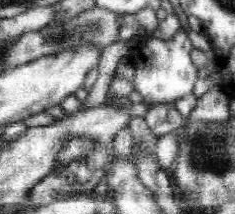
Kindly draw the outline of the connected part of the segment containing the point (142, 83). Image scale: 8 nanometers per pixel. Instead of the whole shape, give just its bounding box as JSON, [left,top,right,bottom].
[132,29,198,104]

